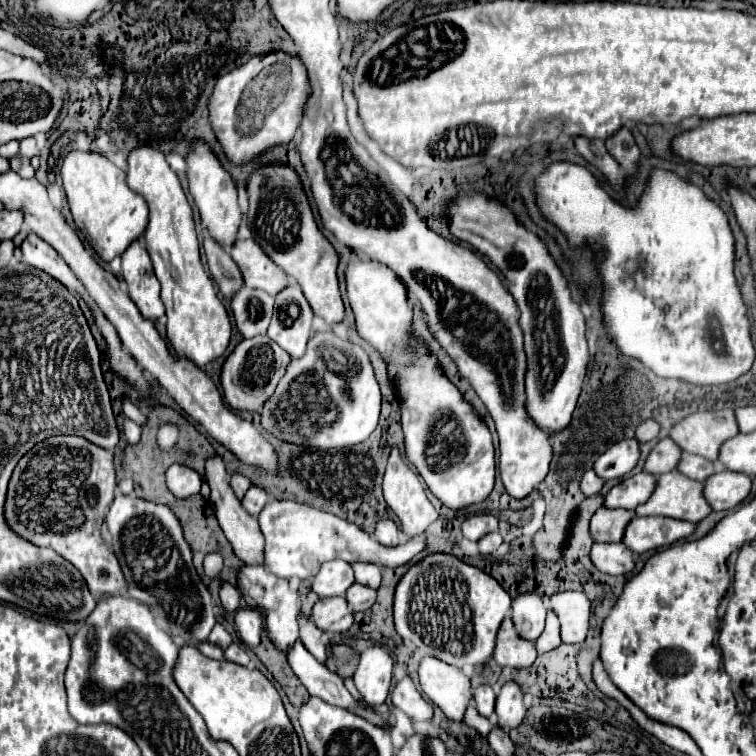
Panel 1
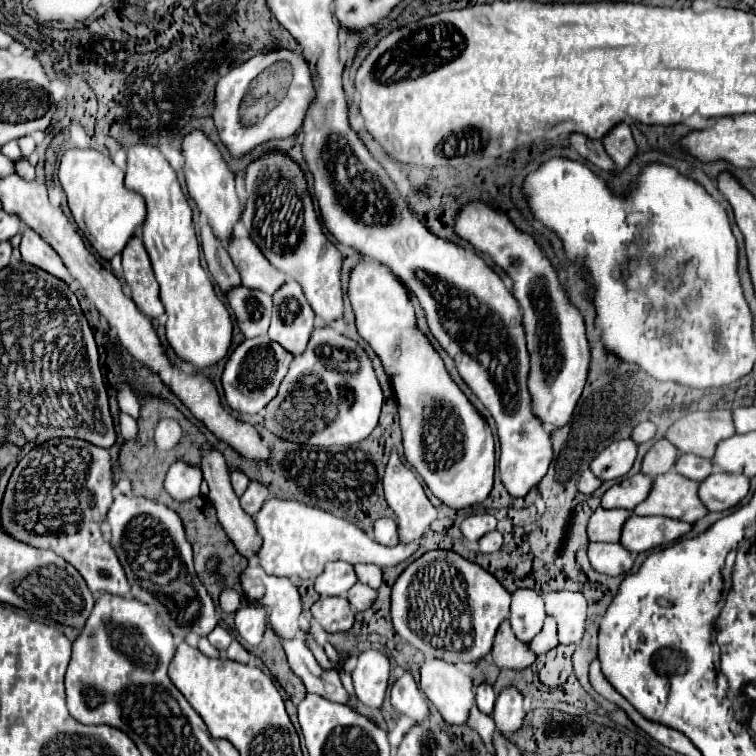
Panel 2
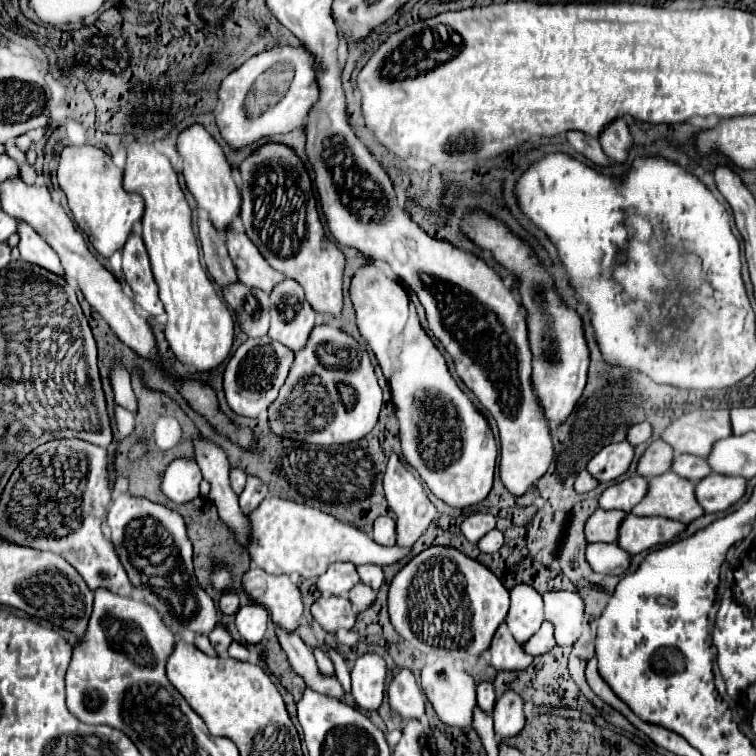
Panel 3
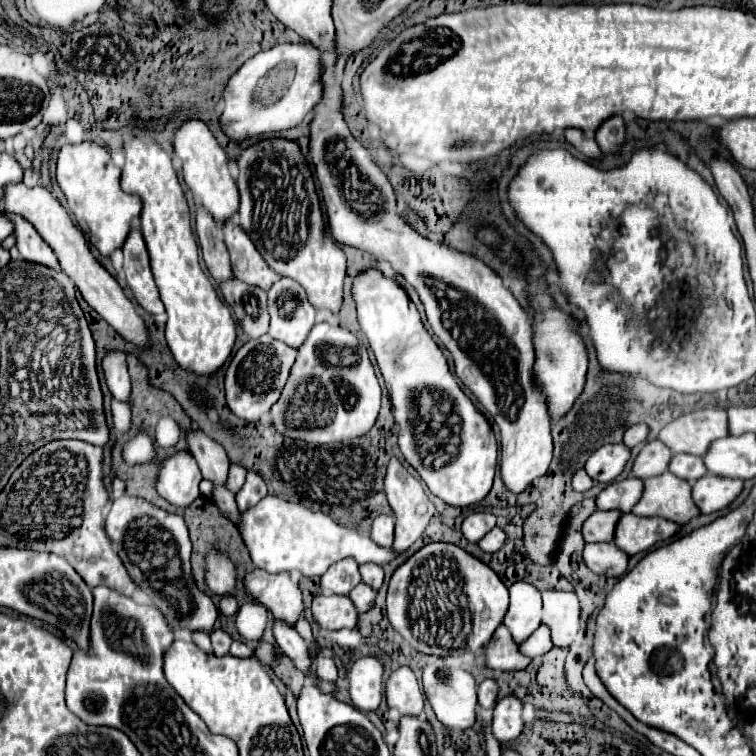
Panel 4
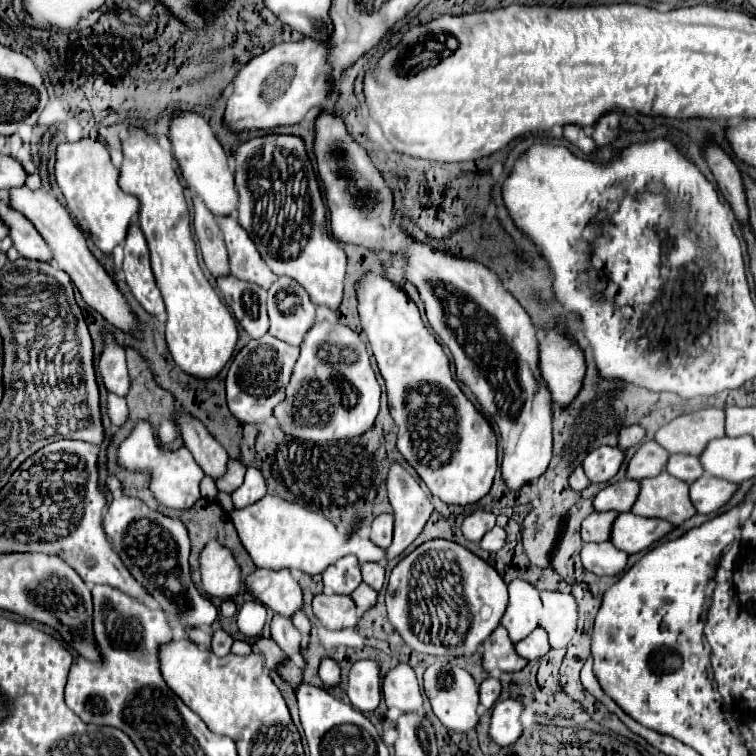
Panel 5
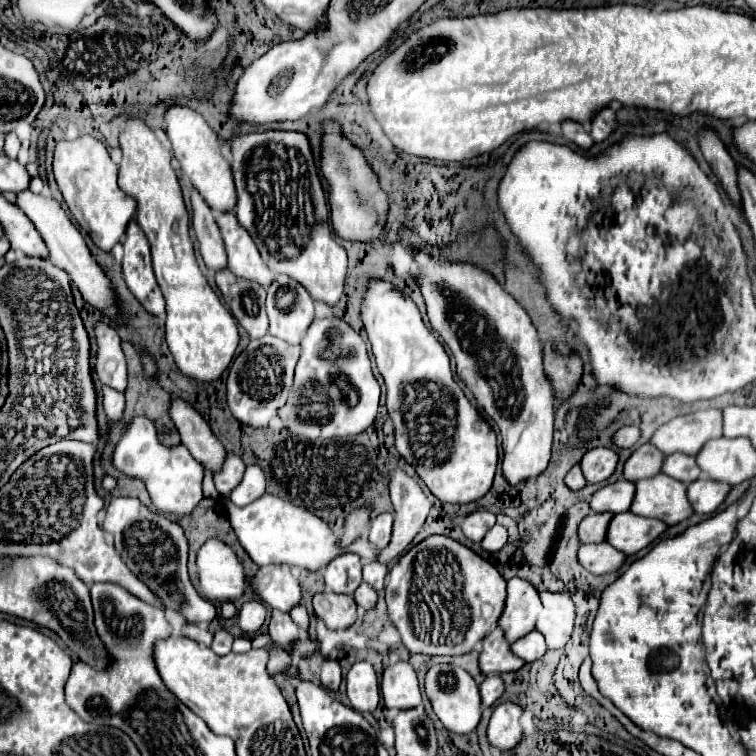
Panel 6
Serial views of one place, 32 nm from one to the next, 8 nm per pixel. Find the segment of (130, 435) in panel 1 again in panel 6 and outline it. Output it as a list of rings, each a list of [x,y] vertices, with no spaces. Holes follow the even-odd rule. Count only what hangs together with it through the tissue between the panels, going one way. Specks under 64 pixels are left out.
[[[102,384],[102,406],[108,418],[116,420],[122,416],[122,394],[106,384]]]

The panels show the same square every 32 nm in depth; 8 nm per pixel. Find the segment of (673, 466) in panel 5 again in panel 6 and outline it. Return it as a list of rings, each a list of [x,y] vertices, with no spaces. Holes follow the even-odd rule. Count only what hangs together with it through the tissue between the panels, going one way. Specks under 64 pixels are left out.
[[[668,454],[662,464],[662,474],[680,480],[684,484],[694,482],[700,476],[700,468],[696,466],[694,456],[688,454]]]

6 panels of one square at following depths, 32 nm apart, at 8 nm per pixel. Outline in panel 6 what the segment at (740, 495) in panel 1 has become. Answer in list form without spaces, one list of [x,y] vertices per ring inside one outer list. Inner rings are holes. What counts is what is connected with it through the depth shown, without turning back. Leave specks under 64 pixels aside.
[[[698,478],[692,484],[688,484],[686,496],[696,514],[712,514],[724,502],[728,490],[730,490],[728,484],[720,484],[708,478]]]

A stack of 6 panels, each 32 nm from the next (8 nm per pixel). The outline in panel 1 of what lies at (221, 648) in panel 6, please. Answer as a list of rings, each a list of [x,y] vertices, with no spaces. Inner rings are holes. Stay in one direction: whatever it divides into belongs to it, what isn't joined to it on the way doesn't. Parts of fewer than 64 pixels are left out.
[[[216,624],[214,630],[208,636],[208,642],[218,646],[218,648],[222,648],[222,650],[226,650],[230,646],[230,642],[232,642],[232,636],[230,636],[230,632],[222,624]]]

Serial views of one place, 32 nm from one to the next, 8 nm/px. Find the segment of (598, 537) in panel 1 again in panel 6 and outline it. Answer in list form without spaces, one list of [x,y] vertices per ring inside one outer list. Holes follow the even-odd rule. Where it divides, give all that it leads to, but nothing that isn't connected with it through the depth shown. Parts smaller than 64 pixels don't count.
[[[588,514],[578,526],[578,538],[582,544],[602,542],[612,514]]]

